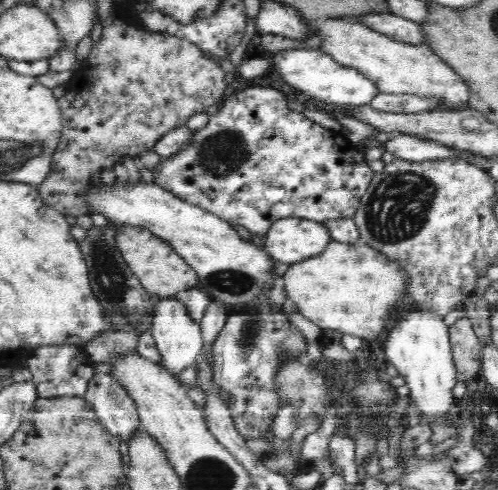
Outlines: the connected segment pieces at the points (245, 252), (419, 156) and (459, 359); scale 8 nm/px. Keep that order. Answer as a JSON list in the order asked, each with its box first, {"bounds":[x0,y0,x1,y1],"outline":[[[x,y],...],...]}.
[{"bounds":[90,182,276,307],"outline":[[[155,182],[134,184],[134,186],[123,186],[116,183],[116,187],[102,186],[99,191],[95,191],[93,186],[93,195],[90,201],[93,202],[94,213],[102,213],[108,220],[114,224],[144,224],[152,233],[158,234],[164,241],[170,242],[174,251],[178,252],[189,261],[189,265],[196,270],[200,276],[198,286],[202,287],[210,294],[215,301],[221,301],[228,304],[229,307],[239,307],[242,304],[249,304],[251,301],[258,299],[260,294],[264,294],[264,288],[274,288],[276,282],[276,260],[268,247],[258,246],[251,240],[244,240],[230,221],[218,217],[218,214],[208,212],[200,206],[190,204],[170,190],[160,187]]]},{"bounds":[383,134,454,161],"outline":[[[398,134],[392,136],[383,146],[388,154],[393,154],[394,158],[409,161],[434,160],[435,157],[450,156],[454,151],[436,142]]]},{"bounds":[449,318,482,380],"outline":[[[464,318],[449,327],[449,333],[459,380],[471,380],[481,369],[482,356],[482,345],[475,333],[473,322]]]}]

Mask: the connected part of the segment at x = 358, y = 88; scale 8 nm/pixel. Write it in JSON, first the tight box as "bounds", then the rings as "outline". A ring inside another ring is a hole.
{"bounds":[272,49,382,107],"outline":[[[290,49],[286,52],[278,52],[273,56],[272,66],[272,69],[278,72],[291,87],[325,103],[357,107],[371,104],[372,100],[382,94],[377,84],[361,70],[340,64],[318,49]]]}

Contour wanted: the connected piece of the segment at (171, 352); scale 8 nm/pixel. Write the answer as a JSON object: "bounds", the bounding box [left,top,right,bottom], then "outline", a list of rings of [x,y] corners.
{"bounds":[149,295,203,376],"outline":[[[175,295],[160,296],[160,300],[153,306],[149,332],[155,339],[165,368],[175,376],[186,367],[192,366],[203,346],[200,322],[190,316],[186,304],[178,300],[178,296]]]}

